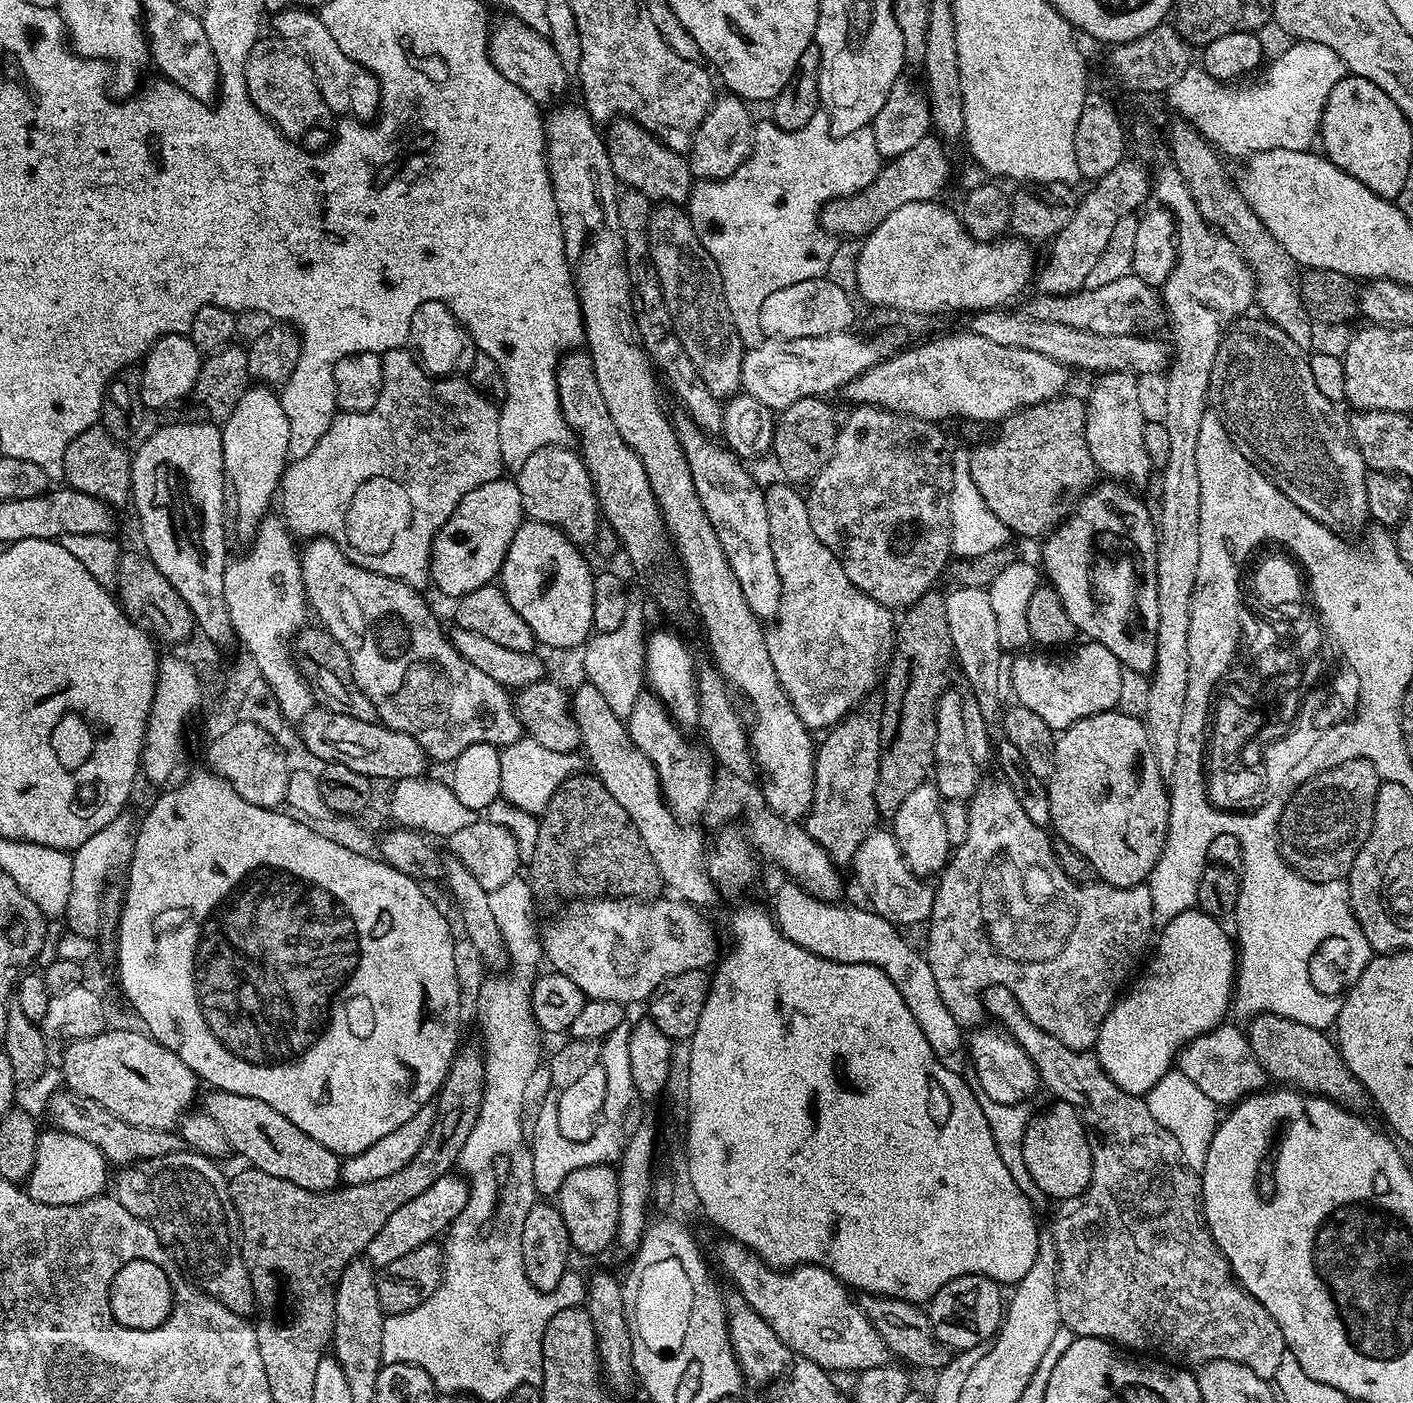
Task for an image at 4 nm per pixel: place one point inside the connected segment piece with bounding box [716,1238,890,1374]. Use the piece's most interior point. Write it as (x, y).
(808, 1307)

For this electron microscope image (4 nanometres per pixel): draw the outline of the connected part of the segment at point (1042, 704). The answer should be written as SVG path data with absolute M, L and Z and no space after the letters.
M1083 643L1061 651L1064 652L1061 656L1047 656L1044 653L1047 651L1036 650L1040 652L1017 655L1013 662L1013 693L1018 703L1026 706L1026 710L1034 710L1034 714L1054 730L1069 728L1094 714L1113 711L1119 702L1122 666L1118 658L1114 658L1106 646Z

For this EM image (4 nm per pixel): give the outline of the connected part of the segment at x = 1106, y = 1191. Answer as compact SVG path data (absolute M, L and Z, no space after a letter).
M997 984L990 986L984 991L982 999L985 1013L996 1019L993 1021L1003 1025L1007 1032L1020 1043L1022 1050L1026 1050L1026 1054L1038 1070L1043 1087L1045 1089L1048 1087L1057 1101L1070 1103L1080 1112L1084 1126L1087 1128L1089 1144L1092 1147L1093 1178L1087 1190L1078 1197L1059 1201L1057 1208L1060 1209L1057 1210L1056 1217L1050 1221L1054 1234L1054 1246L1058 1250L1058 1262L1060 1263L1056 1289L1058 1290L1058 1310L1063 1327L1069 1328L1076 1336L1097 1336L1100 1340L1109 1341L1128 1350L1135 1350L1137 1353L1157 1352L1160 1355L1157 1357L1176 1366L1192 1366L1188 1364L1203 1366L1215 1360L1238 1362L1242 1366L1254 1370L1254 1374L1258 1374L1264 1380L1271 1381L1278 1374L1278 1366L1282 1362L1282 1354L1286 1350L1284 1335L1278 1322L1274 1322L1274 1318L1270 1318L1266 1306L1262 1306L1262 1302L1258 1302L1238 1283L1232 1274L1232 1267L1228 1265L1228 1260L1220 1253L1219 1246L1214 1242L1208 1225L1204 1222L1200 1177L1189 1169L1183 1160L1178 1138L1174 1138L1174 1134L1170 1134L1170 1130L1166 1130L1162 1126L1158 1126L1158 1122L1154 1122L1154 1114L1150 1114L1147 1099L1130 1094L1118 1087L1105 1074L1098 1058L1091 1051L1066 1046L1058 1038L1046 1034L1046 1030L1034 1026L1034 1022L1030 1022L1030 1018L1026 1018L1018 998L1014 998L1014 994L1010 990L1006 990L1006 986Z

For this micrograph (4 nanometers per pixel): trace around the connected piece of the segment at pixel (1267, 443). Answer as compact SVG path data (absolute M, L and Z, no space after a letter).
M1241 318L1231 325L1225 331L1224 341L1220 343L1220 349L1216 355L1216 361L1212 367L1210 374L1210 382L1208 390L1210 393L1211 403L1214 405L1215 411L1220 417L1220 421L1224 423L1224 428L1231 436L1232 441L1236 444L1236 449L1245 456L1260 472L1269 480L1278 490L1282 490L1282 494L1286 494L1286 498L1290 498L1290 502L1294 502L1294 506L1298 506L1298 510L1302 510L1318 521L1322 526L1326 526L1331 532L1337 534L1345 534L1344 532L1360 532L1364 528L1364 523L1369 523L1368 503L1366 502L1366 478L1370 469L1364 463L1363 456L1356 448L1355 444L1350 442L1349 433L1346 431L1345 425L1340 425L1340 416L1336 413L1337 405L1331 400L1327 400L1325 396L1318 391L1318 385L1314 382L1314 378L1310 375L1310 366L1308 365L1308 356L1293 342L1289 336L1282 330L1278 330L1278 326L1274 326L1263 318L1257 320L1248 320L1249 318Z

